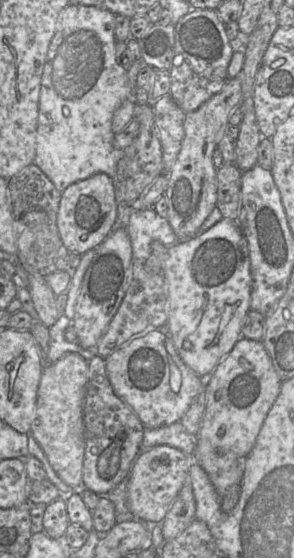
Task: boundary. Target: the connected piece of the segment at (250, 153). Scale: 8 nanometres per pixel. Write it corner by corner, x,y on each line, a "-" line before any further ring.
254,109
246,110
239,127
239,136
235,142
235,165
246,172
253,168
258,158
258,145
262,138
259,126
256,121

